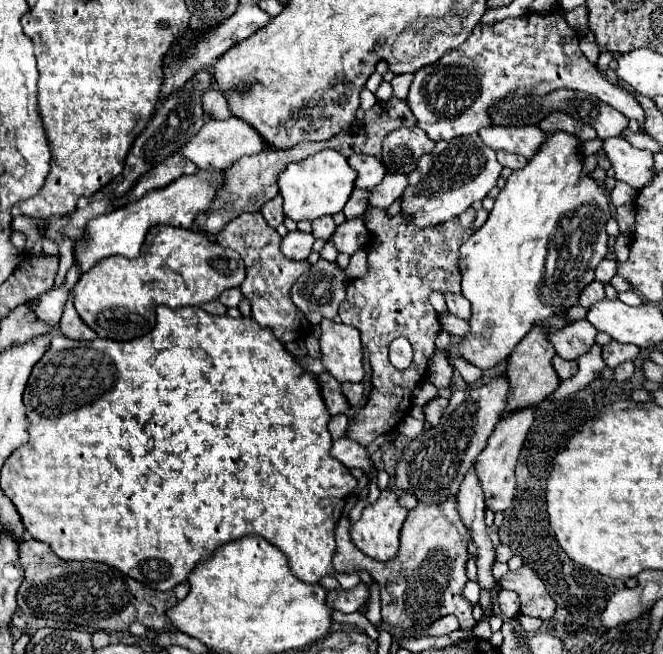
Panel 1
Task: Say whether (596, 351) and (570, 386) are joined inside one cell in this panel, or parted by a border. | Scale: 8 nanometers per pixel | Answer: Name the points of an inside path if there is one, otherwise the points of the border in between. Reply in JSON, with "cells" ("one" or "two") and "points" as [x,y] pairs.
{"cells":"one","points":[[572,386]]}

